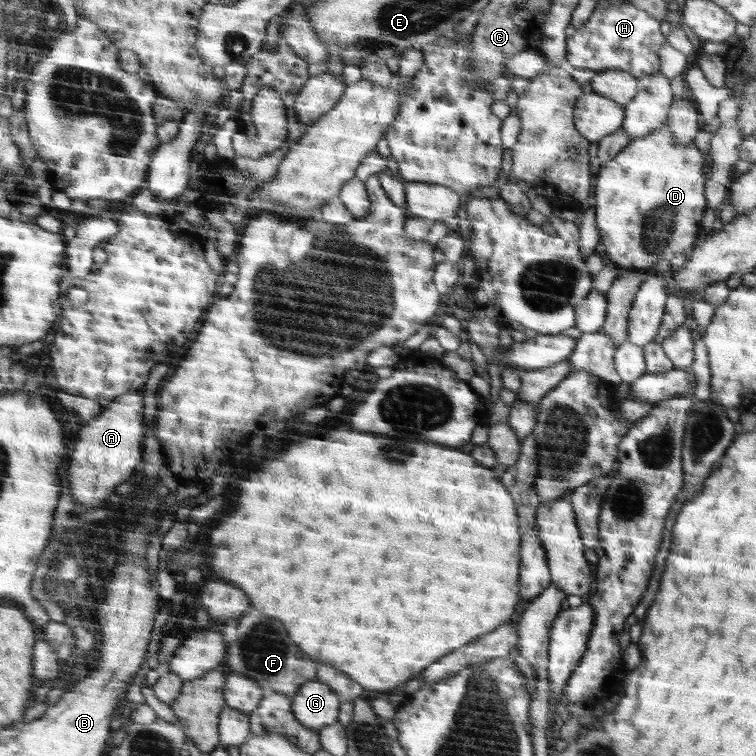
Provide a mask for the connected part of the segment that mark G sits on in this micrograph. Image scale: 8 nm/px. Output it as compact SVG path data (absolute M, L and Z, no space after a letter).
M322 679L305 682L292 699L292 712L306 728L319 731L338 721L342 700Z

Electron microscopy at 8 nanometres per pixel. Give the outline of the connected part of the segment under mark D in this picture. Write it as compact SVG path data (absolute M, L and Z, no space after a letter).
M661 126L656 128L656 131L652 131L650 135L631 141L628 146L624 147L612 160L608 162L602 162L601 169L598 171L596 177L596 192L594 198L596 204L593 206L596 210L596 224L599 230L600 238L606 248L606 254L610 262L614 264L620 271L626 269L628 271L642 271L644 268L652 268L658 260L672 260L677 255L684 254L693 248L694 240L700 232L700 220L702 216L706 216L704 210L706 210L706 198L704 198L704 182L706 178L702 176L702 166L704 166L704 160L706 156L700 154L700 150L696 147L694 142L684 144L676 140L675 132L672 132L672 128L667 126Z

